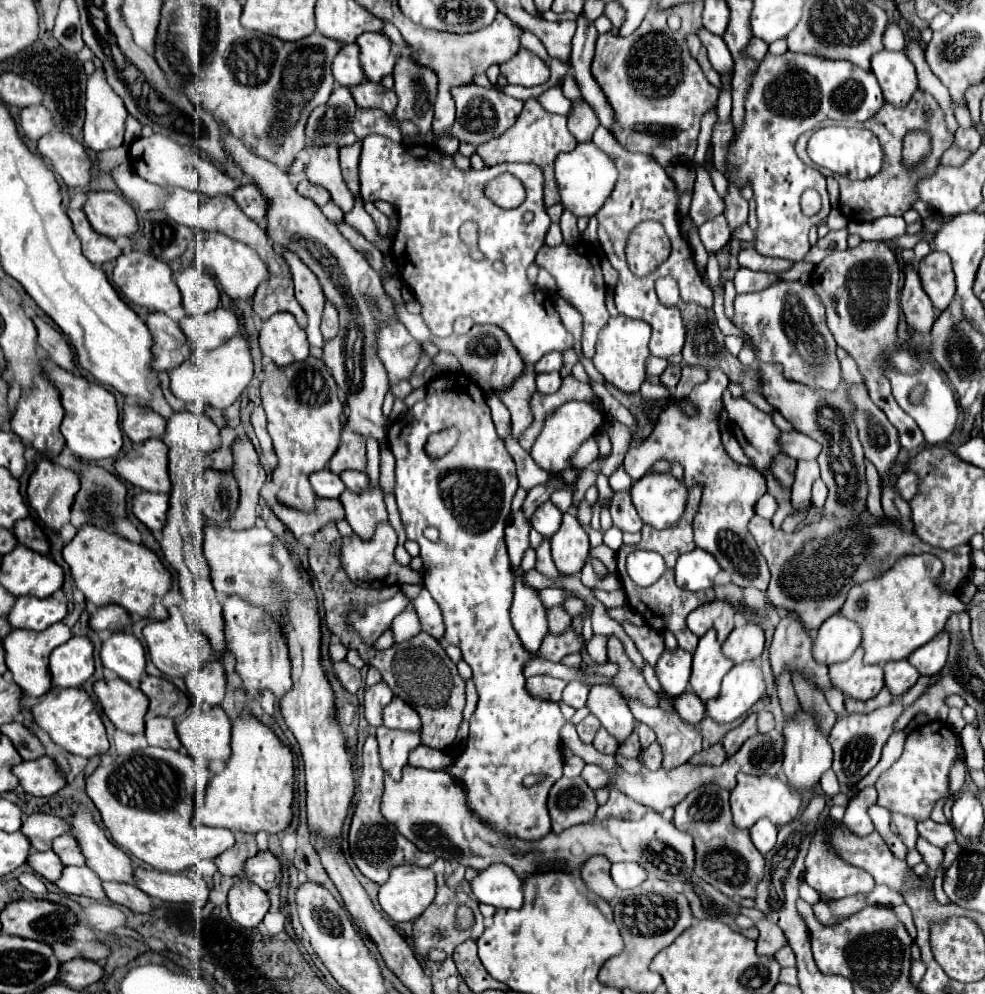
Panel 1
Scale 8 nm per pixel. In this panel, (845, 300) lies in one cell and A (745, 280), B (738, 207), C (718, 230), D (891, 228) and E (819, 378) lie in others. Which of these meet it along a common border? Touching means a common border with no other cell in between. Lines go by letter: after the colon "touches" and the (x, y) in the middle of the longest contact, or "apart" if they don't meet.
A: apart
B: apart
C: apart
D: touches (876, 240)
E: touches (824, 313)

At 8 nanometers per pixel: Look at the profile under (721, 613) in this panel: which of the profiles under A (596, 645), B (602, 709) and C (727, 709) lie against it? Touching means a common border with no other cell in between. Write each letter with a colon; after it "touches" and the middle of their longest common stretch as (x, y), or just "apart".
A: apart
B: apart
C: apart

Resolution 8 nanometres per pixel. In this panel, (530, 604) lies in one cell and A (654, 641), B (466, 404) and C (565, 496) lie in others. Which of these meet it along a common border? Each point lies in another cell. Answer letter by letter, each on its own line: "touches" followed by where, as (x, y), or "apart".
A: apart
B: touches (511, 619)
C: apart

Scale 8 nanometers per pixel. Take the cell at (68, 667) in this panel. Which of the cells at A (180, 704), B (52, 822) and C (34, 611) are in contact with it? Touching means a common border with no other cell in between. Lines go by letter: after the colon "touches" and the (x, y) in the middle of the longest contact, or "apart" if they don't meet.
A: apart
B: apart
C: apart

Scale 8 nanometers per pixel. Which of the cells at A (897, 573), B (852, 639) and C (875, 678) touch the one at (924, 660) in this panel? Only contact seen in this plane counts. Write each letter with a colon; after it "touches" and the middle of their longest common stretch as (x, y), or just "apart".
A: touches (924, 644)
B: apart
C: apart

